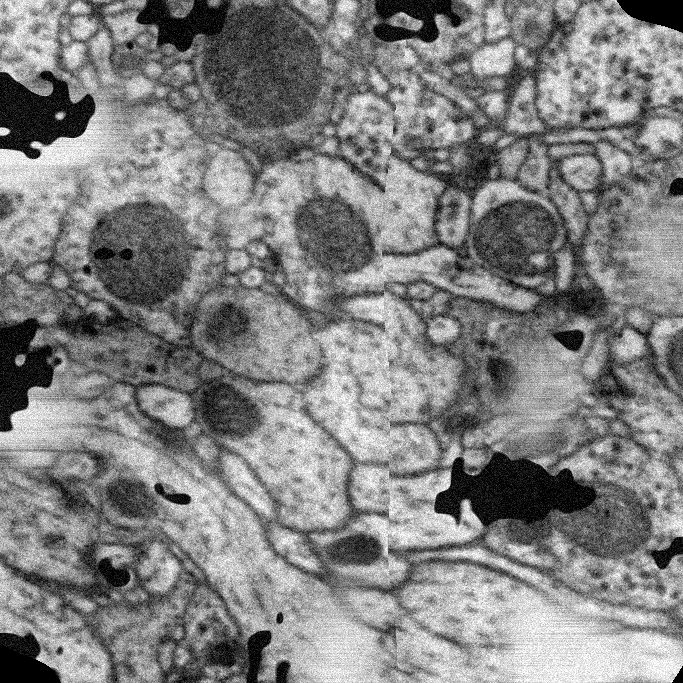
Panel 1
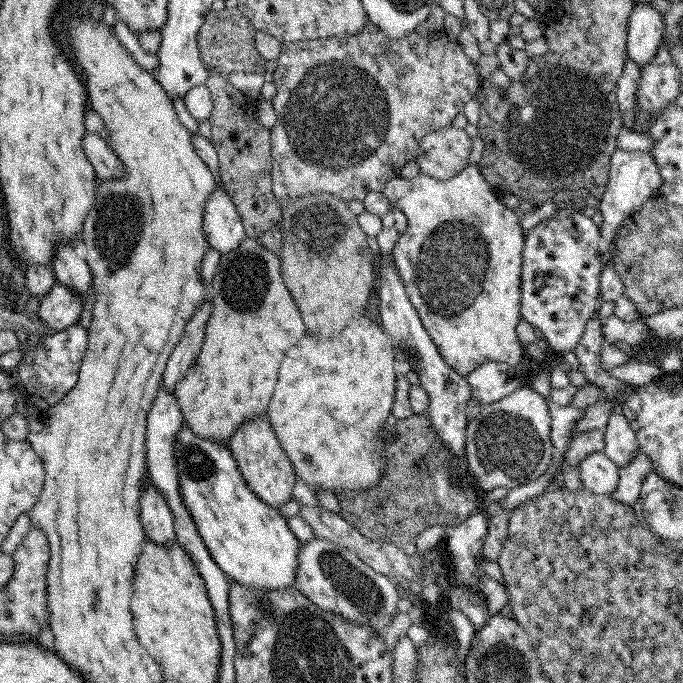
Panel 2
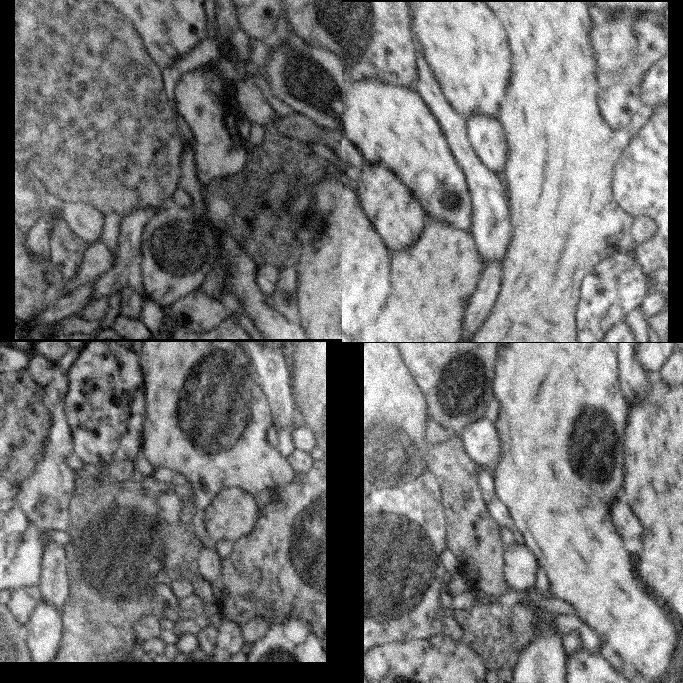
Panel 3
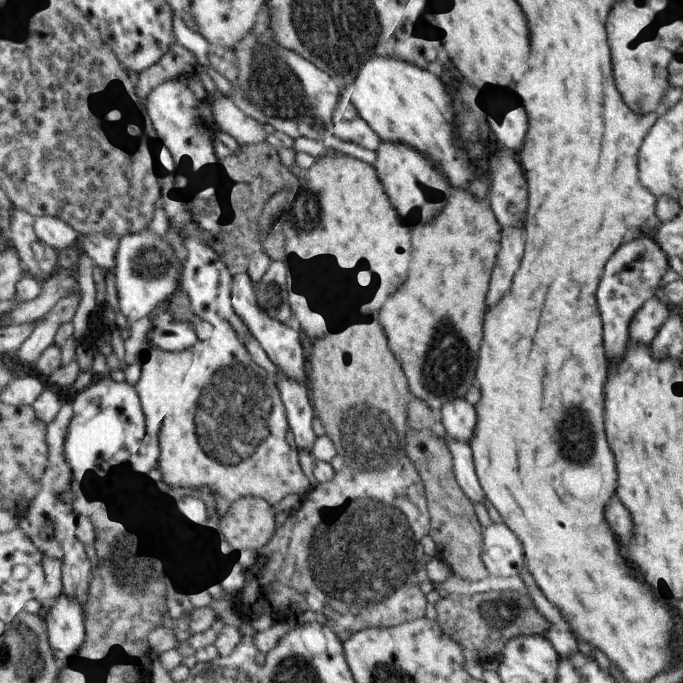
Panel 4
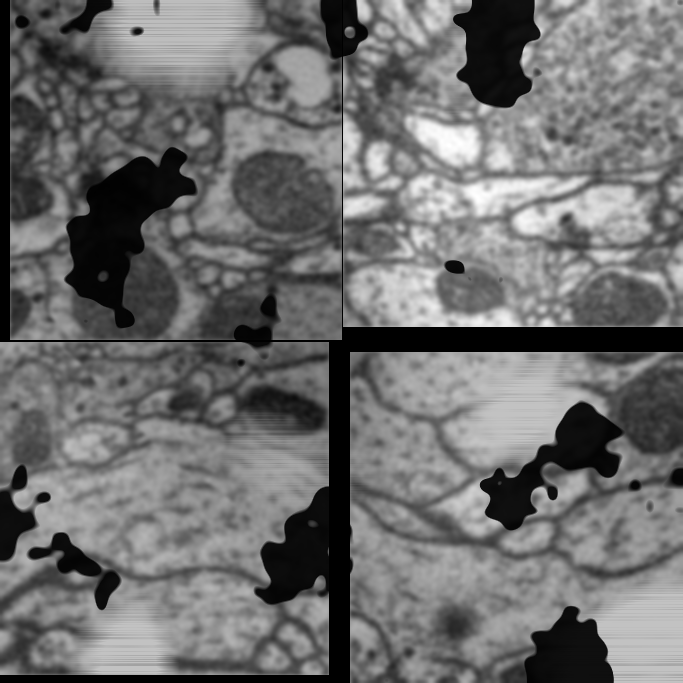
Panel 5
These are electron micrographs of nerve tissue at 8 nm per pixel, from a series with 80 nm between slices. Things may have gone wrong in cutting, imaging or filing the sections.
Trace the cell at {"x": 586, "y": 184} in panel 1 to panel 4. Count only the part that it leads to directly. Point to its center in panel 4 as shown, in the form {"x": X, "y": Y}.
{"x": 53, "y": 232}

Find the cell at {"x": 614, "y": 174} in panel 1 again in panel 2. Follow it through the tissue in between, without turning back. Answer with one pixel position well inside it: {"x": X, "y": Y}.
{"x": 630, "y": 475}

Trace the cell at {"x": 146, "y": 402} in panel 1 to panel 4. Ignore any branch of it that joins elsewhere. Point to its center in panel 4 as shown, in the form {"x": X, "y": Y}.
{"x": 459, "y": 418}

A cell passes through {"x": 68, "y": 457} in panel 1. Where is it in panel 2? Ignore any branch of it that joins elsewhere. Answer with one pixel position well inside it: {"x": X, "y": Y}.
{"x": 107, "y": 166}

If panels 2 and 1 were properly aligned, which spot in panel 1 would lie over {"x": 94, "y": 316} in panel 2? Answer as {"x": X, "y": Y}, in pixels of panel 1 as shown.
{"x": 190, "y": 560}

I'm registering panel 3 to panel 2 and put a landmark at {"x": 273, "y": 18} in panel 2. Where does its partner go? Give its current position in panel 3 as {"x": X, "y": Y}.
{"x": 455, "y": 660}

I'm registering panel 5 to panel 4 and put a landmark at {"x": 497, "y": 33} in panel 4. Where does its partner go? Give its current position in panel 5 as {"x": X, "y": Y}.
{"x": 600, "y": 547}

